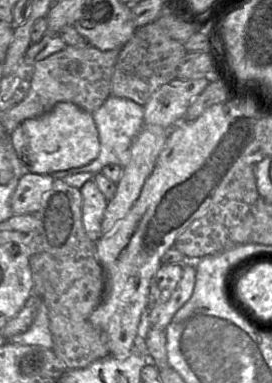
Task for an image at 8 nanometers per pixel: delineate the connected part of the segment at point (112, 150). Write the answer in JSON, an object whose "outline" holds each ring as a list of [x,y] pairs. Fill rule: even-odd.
{"outline":[[[110,95],[104,103],[92,113],[93,120],[98,130],[100,150],[98,156],[89,164],[82,167],[57,171],[51,174],[54,180],[78,173],[99,173],[108,164],[125,167],[130,160],[130,151],[133,141],[144,125],[144,106],[122,97]]]}

